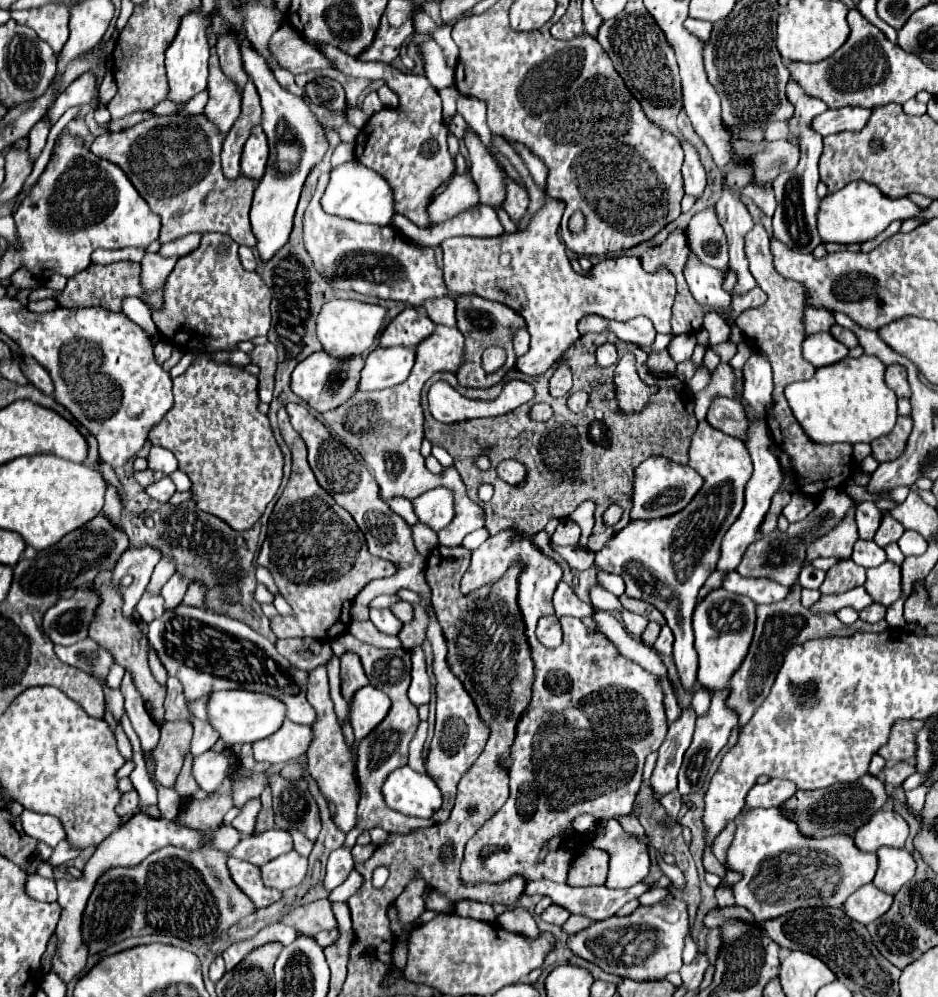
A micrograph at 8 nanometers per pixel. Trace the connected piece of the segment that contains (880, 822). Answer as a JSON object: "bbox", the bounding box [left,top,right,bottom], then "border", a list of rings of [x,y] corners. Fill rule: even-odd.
{"bbox":[856,811,908,853],"border":[[[878,811],[864,827],[856,831],[856,847],[876,853],[880,847],[904,847],[908,823],[894,811]]]}

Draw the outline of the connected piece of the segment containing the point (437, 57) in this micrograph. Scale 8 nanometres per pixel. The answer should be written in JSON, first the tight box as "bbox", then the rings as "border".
{"bbox":[418,39,454,87],"border":[[[430,39],[430,41],[420,43],[418,51],[420,51],[420,57],[424,61],[424,71],[426,71],[426,77],[430,79],[430,83],[434,87],[448,87],[448,85],[452,85],[454,69],[448,67],[446,55],[440,49],[440,45],[434,39]]]}

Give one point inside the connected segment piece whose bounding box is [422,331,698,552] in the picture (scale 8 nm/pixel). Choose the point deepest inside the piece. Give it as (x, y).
(564, 468)

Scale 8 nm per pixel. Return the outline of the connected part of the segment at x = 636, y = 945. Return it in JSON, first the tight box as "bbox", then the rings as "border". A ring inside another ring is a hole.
{"bbox":[568,895,690,981],"border":[[[668,895],[662,903],[650,907],[638,907],[630,915],[612,915],[604,921],[592,923],[584,931],[572,935],[568,939],[568,947],[582,959],[596,963],[602,971],[644,981],[644,979],[664,979],[672,971],[680,971],[682,967],[682,949],[684,939],[690,931],[688,907],[682,899]],[[648,929],[656,929],[656,945],[654,951],[646,957],[646,941]]]}

